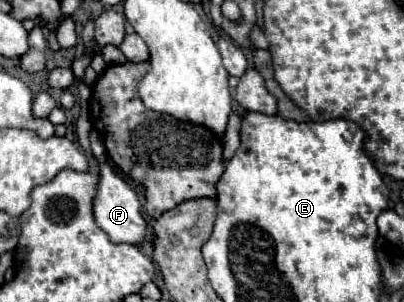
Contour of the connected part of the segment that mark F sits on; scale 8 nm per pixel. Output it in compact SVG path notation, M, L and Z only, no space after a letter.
M94 129L90 132L90 146L92 153L100 163L99 180L97 180L97 194L93 198L93 216L97 226L111 238L111 242L129 242L129 244L139 244L145 238L147 232L147 222L141 216L141 202L133 188L119 178L109 162L105 158L105 146L99 138L99 134Z

